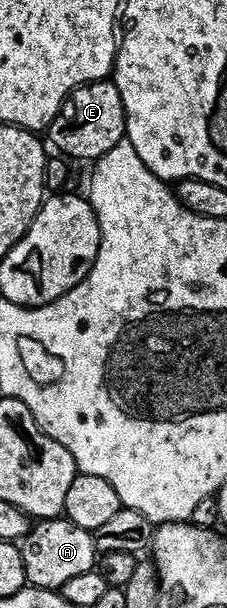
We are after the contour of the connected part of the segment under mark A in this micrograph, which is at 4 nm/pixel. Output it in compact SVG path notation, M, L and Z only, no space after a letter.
M43 519L32 524L26 537L22 538L21 548L27 581L37 589L62 590L67 580L97 565L94 536L66 519Z

